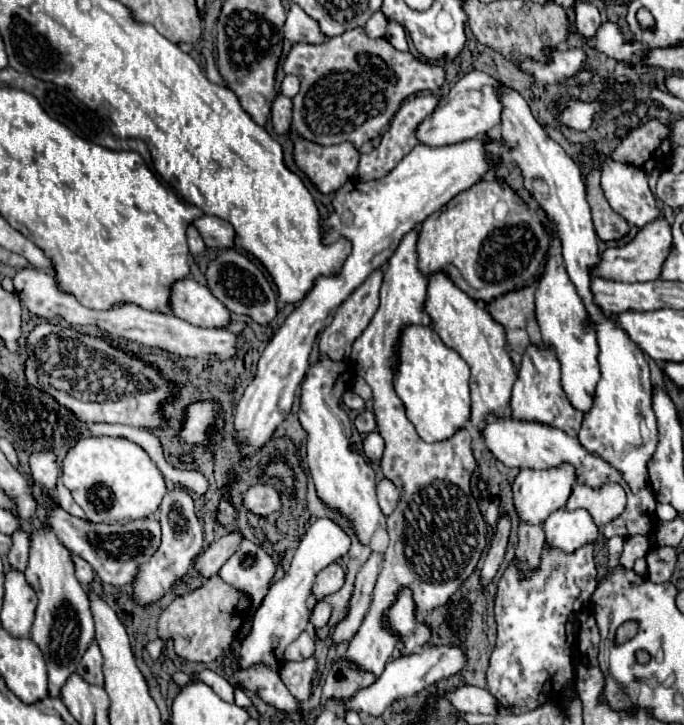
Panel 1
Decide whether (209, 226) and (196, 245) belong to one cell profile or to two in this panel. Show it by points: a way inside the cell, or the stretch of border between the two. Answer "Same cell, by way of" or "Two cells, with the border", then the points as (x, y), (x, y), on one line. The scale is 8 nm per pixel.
Two cells, with the border (192, 224), (195, 225), (195, 227), (198, 229), (198, 232), (201, 234), (201, 237), (204, 239), (207, 250)

